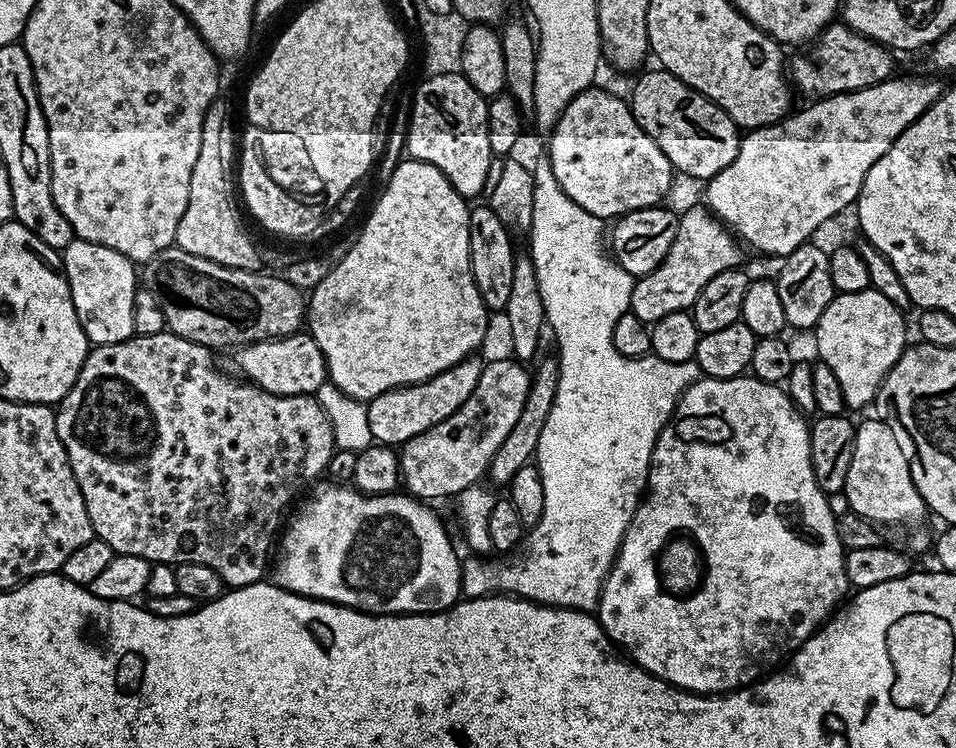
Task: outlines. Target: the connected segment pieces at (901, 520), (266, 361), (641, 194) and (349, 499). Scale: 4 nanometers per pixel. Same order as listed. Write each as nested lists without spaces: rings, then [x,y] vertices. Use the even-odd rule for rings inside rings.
[[[883,420],[859,421],[856,424],[856,441],[854,442],[854,458],[850,458],[850,474],[846,474],[846,486],[844,492],[849,498],[851,511],[857,516],[872,521],[877,526],[889,524],[892,528],[916,528],[926,517],[926,505],[922,494],[914,486],[914,478],[910,474],[910,466],[906,462],[906,454],[902,454],[902,446],[894,438],[890,426],[886,426]]]
[[[307,331],[292,336],[280,336],[277,340],[260,340],[257,344],[245,344],[231,353],[235,371],[247,383],[257,384],[262,390],[279,396],[311,396],[328,380],[326,358],[318,342]]]
[[[591,87],[575,96],[547,140],[546,159],[558,186],[582,210],[605,222],[627,212],[657,207],[672,188],[674,169],[666,154],[638,126],[631,107],[602,89]]]
[[[352,486],[327,487],[317,487],[317,492],[300,509],[295,509],[296,517],[287,521],[279,537],[278,555],[274,560],[274,583],[279,588],[299,596],[356,608],[359,612],[370,612],[374,616],[445,612],[461,599],[461,557],[456,557],[443,522],[428,509],[431,507],[427,503],[407,494],[365,496]]]

